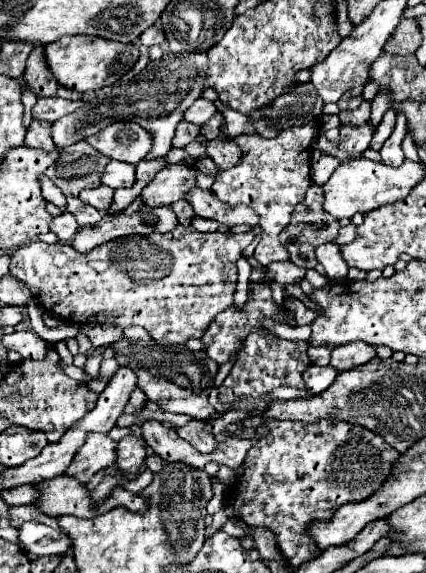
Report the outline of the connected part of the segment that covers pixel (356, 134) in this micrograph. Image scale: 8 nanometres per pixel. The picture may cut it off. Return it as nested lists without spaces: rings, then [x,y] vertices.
[[[367,121],[367,123],[361,125],[361,127],[341,125],[339,131],[341,131],[341,135],[339,135],[337,145],[329,143],[329,141],[325,139],[323,131],[321,131],[321,135],[319,135],[317,143],[315,143],[315,149],[321,149],[321,151],[325,151],[325,153],[329,153],[329,155],[335,155],[337,159],[345,161],[347,157],[359,157],[359,155],[369,147],[371,137],[373,137],[373,133],[375,133],[371,121]]]

